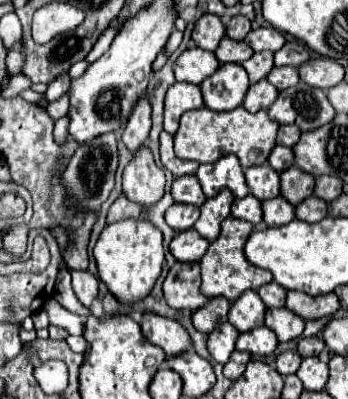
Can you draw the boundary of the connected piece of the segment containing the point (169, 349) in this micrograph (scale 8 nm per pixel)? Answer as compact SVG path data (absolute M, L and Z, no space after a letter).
M146 312L142 318L142 334L154 346L160 346L166 358L180 356L192 350L190 334L172 318L162 318Z

